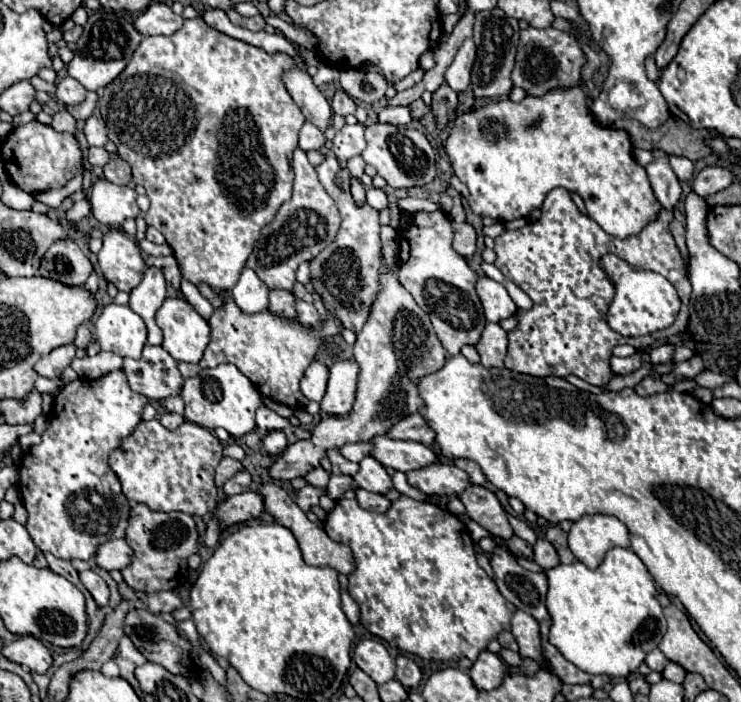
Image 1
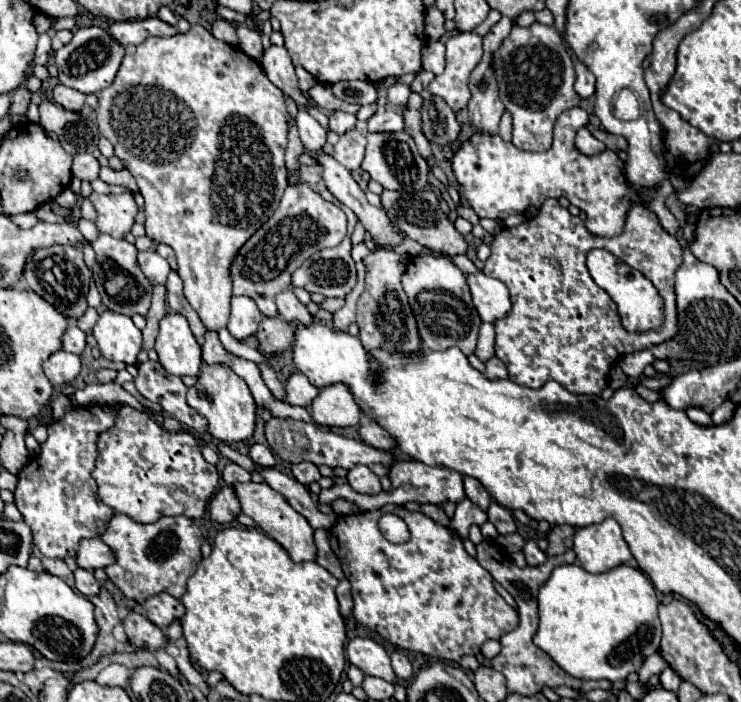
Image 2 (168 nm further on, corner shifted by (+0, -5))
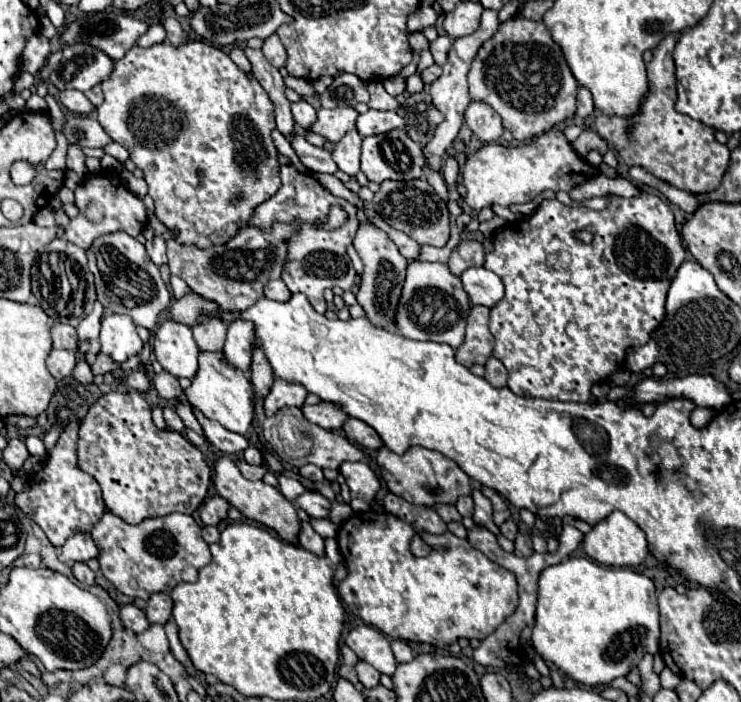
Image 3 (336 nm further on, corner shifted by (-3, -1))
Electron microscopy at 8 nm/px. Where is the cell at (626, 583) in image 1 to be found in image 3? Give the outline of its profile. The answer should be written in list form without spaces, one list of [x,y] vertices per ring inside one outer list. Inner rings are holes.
[[[568,558],[556,566],[546,568],[540,574],[540,596],[538,596],[538,604],[536,604],[536,624],[534,624],[534,632],[530,636],[534,650],[538,656],[542,656],[542,660],[552,662],[554,666],[558,666],[558,670],[566,676],[570,676],[574,682],[584,684],[584,686],[598,686],[598,684],[610,684],[614,678],[626,676],[638,662],[640,658],[650,652],[656,654],[658,652],[658,638],[660,638],[660,624],[658,624],[658,604],[656,604],[656,588],[654,582],[630,568],[608,568],[608,566],[600,566],[594,560],[588,558]]]

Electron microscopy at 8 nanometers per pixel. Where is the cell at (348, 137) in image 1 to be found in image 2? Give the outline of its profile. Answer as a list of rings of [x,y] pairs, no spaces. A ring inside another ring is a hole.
[[[349,130],[345,134],[341,134],[339,142],[335,144],[335,152],[333,158],[337,162],[341,162],[347,170],[357,170],[361,166],[363,154],[365,154],[365,136],[359,134],[357,130]]]

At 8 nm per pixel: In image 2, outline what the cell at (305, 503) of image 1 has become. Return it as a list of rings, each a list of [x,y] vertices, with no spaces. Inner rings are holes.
[[[397,460],[391,466],[389,472],[391,478],[391,490],[381,492],[377,496],[365,496],[359,492],[353,492],[349,488],[349,484],[341,484],[341,486],[331,486],[327,490],[319,492],[319,504],[333,504],[337,498],[345,498],[349,502],[355,502],[361,510],[375,510],[381,508],[385,504],[407,504],[407,502],[429,502],[429,504],[445,504],[445,502],[461,502],[465,498],[465,490],[463,490],[463,476],[457,470],[451,468],[439,468],[439,466],[427,466],[421,464],[417,460]]]

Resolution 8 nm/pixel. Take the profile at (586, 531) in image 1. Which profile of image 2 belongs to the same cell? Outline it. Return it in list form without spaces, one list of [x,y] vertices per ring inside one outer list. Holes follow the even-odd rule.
[[[613,518],[577,528],[573,552],[581,566],[593,574],[607,572],[633,558],[625,538],[621,536],[621,528]]]

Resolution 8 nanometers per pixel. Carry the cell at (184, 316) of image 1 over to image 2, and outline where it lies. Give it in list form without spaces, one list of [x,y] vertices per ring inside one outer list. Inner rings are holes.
[[[183,314],[161,318],[155,350],[163,368],[175,376],[197,376],[201,370],[201,346]]]

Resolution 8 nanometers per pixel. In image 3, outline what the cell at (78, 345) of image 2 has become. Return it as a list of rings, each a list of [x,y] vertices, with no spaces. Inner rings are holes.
[[[54,322],[50,326],[50,336],[52,336],[52,346],[54,348],[64,348],[64,350],[74,350],[76,348],[78,336],[76,336],[76,330],[68,324]]]

